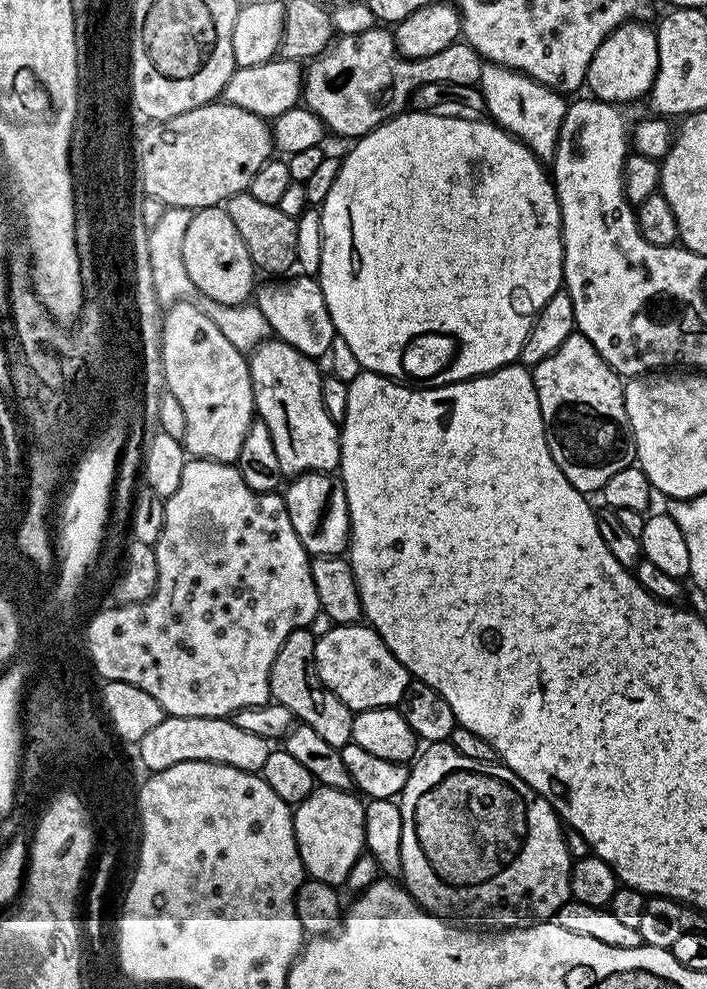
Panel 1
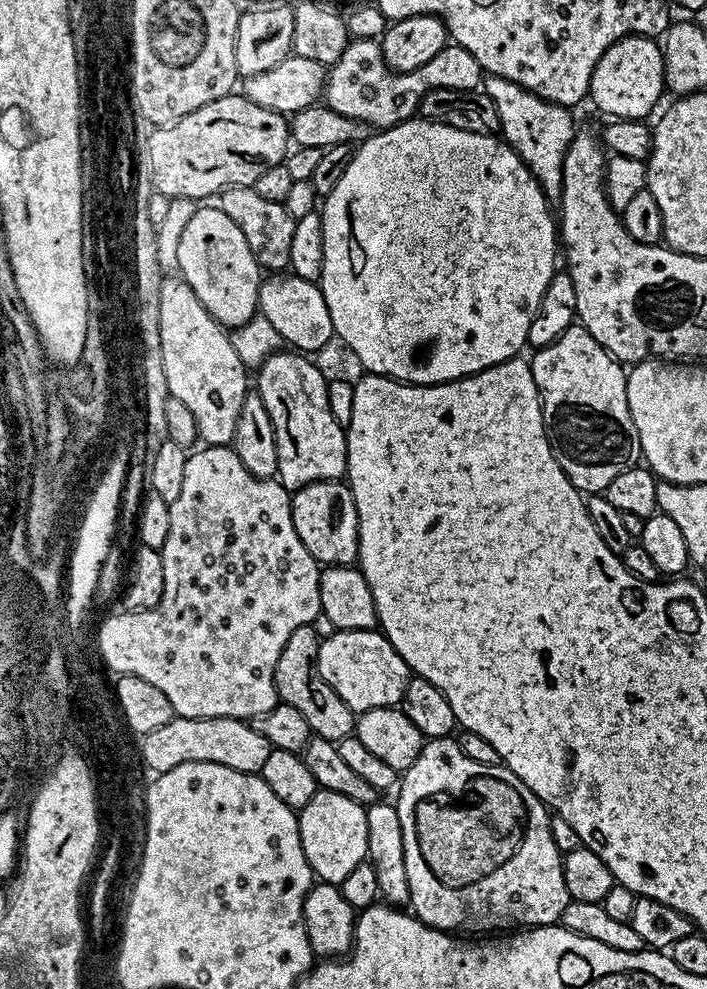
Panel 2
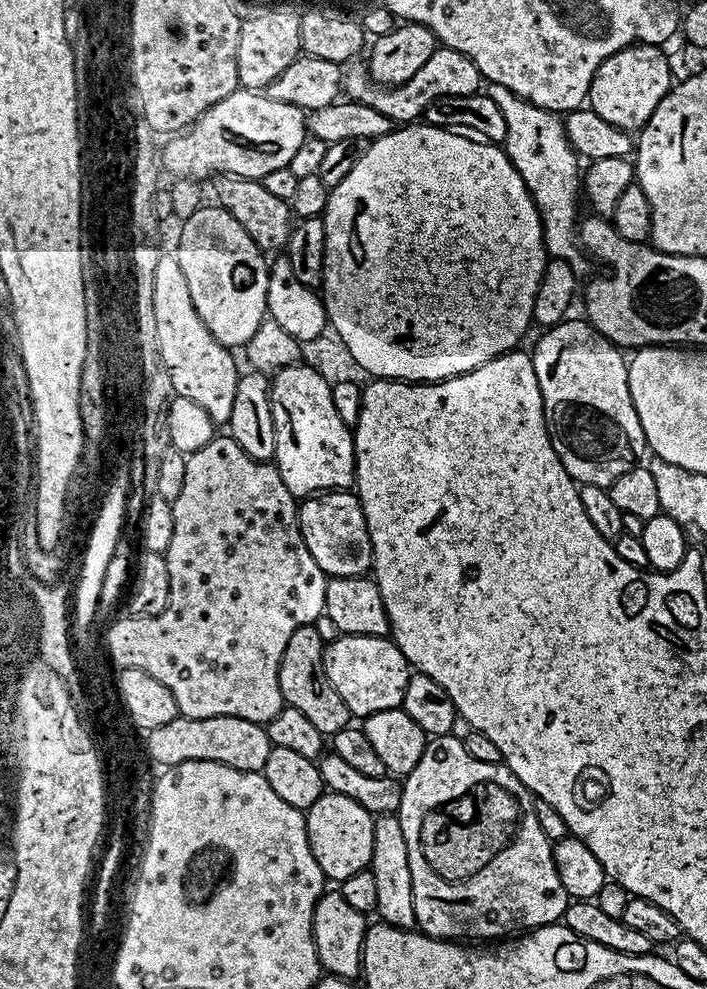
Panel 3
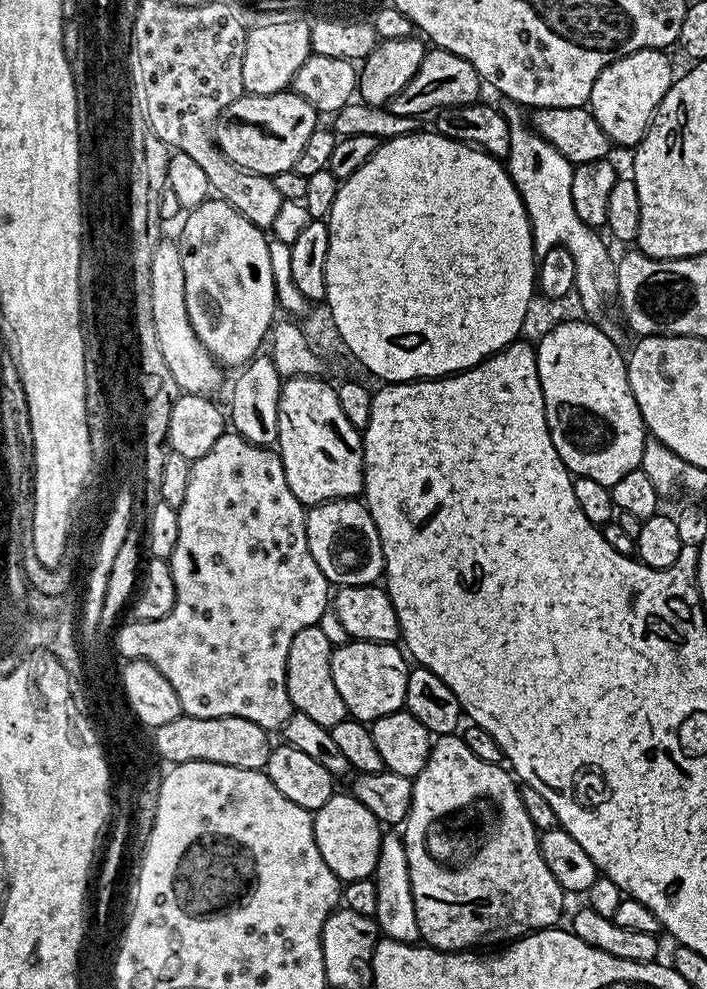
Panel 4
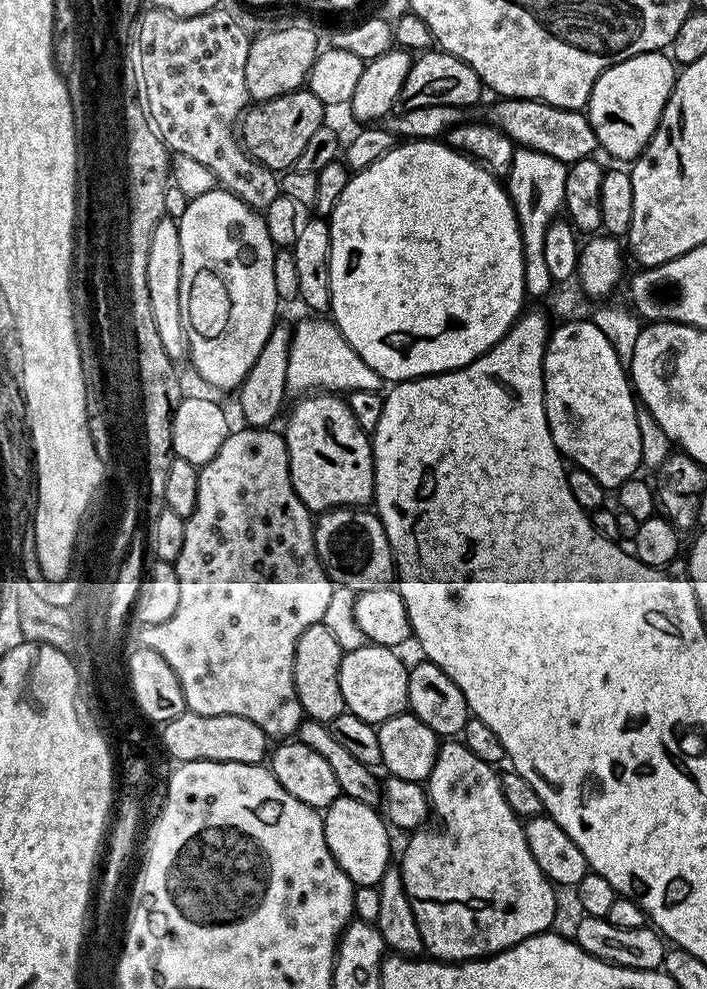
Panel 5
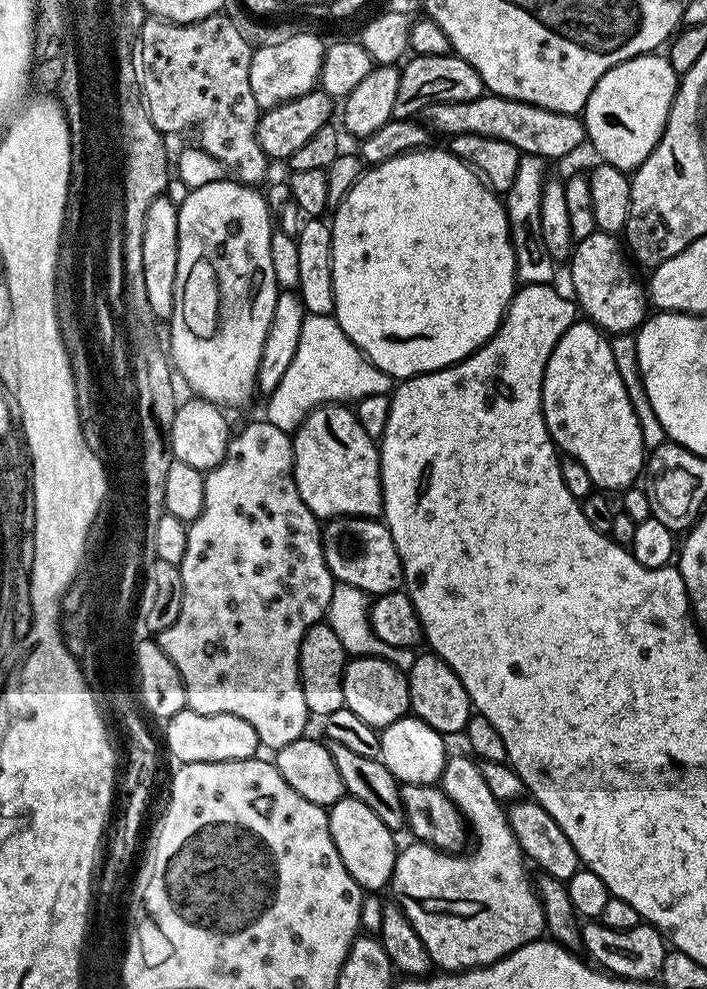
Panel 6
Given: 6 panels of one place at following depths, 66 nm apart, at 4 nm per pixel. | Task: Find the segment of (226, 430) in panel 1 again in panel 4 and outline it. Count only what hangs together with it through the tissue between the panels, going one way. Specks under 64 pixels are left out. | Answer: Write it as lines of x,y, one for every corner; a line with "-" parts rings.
161,239
153,250
150,262
150,306
154,310
154,330
158,330
158,346
166,366
174,376
179,391
194,396
211,397
223,382
221,365
198,342
194,330
190,326
190,318
186,314
186,298
184,297
184,275
182,274
182,254
179,243
175,239

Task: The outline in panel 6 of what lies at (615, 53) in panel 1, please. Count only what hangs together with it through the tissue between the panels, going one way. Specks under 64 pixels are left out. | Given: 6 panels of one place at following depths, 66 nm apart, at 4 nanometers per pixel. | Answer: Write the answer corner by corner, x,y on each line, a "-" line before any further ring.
667,55
635,56
614,66
594,86
586,102
582,119
587,143
605,164
631,173
654,150
666,126
678,74

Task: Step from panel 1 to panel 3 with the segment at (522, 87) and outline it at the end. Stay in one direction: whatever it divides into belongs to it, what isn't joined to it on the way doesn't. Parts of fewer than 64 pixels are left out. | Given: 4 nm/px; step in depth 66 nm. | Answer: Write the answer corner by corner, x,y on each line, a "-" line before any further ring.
488,84
486,94
498,102
498,110
502,110
502,118
506,118
506,138
502,150
508,155
508,163
518,170
522,182
526,182
527,199
536,203
534,211
542,222
545,253
565,260
577,277
587,277
590,260
578,239
576,216
576,196
578,200
582,192
582,164
564,132
564,120
555,112
515,96
506,90
506,86

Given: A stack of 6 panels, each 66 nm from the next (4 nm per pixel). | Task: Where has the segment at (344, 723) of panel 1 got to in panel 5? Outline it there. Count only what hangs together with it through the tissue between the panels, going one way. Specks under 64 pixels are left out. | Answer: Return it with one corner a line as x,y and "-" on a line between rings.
322,622
302,630
298,646
294,646
294,690
307,719
329,724
345,712
342,686
338,686
338,670
344,653
333,632

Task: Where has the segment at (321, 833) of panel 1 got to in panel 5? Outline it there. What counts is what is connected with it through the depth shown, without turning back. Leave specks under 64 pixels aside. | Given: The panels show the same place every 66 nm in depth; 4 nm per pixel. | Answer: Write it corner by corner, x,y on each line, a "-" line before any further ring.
343,794
330,807
323,809
322,815
326,846
330,846
330,854
334,854
338,866
342,866
353,885
379,885
382,874
390,867
388,855
392,852
388,845
390,828
383,815
373,805
363,804

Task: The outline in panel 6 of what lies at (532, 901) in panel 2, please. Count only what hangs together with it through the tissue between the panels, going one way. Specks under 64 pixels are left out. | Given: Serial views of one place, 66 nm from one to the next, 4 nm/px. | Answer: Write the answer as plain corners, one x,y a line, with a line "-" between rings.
471,755
447,757
444,772
440,776
438,784
444,789
445,794
453,800
458,806
458,810
465,814
476,812
476,828
474,824
474,848
476,844
476,852
469,851
467,854
453,854
450,852
439,852
437,848
432,848
429,844
412,842
409,848
401,847
396,853
396,865
392,871
390,881
390,892
393,892
395,903
399,904
400,909
406,914
406,918
410,922
410,926
414,926
414,930
418,930
418,938
422,938
422,946
426,946
426,950
430,954
433,965
437,969
444,972
466,972
469,968
484,968
488,964
493,964
501,960
506,954
510,954
514,950
518,950
522,946
526,946
530,942
541,939
545,935
544,927
544,911
542,910
542,902
534,887
533,881
528,881
528,872
524,869
526,865
526,857
520,849
520,844
516,840
516,835
512,833
512,827
508,824
508,815
506,808
501,801
494,798
494,794
490,794
490,786
486,786
486,778
482,778
480,773
480,764
477,763

